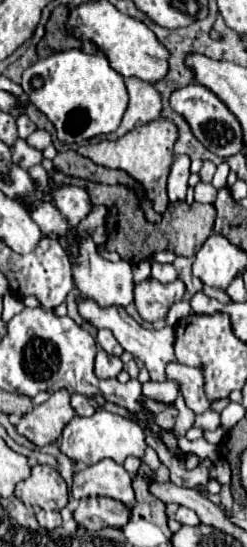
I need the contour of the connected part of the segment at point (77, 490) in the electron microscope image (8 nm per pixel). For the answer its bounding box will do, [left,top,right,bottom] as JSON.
[71,461,135,507]

